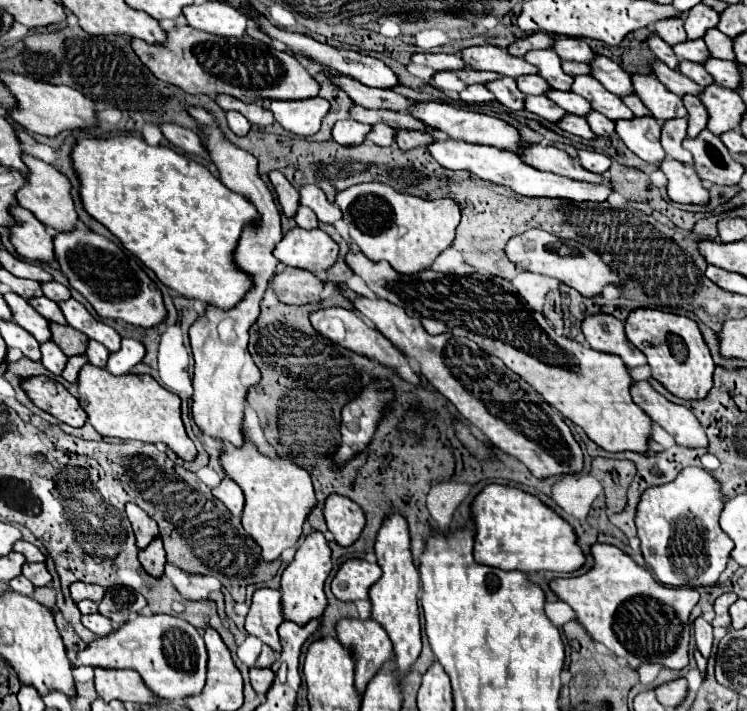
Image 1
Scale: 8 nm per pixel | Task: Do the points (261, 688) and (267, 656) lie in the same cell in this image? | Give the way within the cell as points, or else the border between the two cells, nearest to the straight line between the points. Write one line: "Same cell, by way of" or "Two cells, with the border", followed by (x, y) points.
Two cells, with the border (255, 667), (265, 669), (271, 668)

